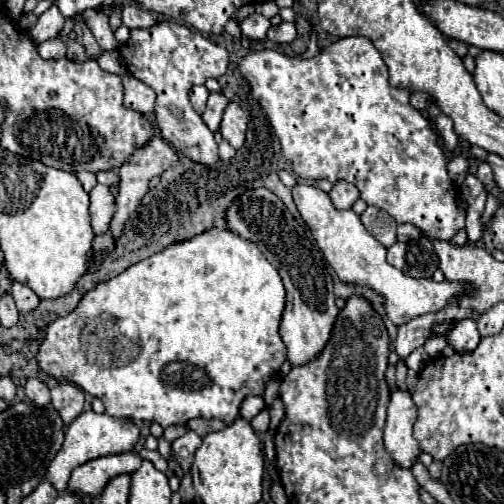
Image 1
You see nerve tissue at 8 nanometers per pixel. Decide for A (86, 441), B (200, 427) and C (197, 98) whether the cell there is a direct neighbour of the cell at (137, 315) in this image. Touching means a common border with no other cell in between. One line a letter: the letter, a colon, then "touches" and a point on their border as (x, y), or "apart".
A: touches (120, 418)
B: touches (197, 417)
C: apart

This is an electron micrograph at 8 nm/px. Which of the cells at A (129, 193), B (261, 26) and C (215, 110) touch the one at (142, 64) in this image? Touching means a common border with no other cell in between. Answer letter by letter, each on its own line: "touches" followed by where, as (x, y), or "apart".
A: touches (170, 143)
B: apart
C: touches (206, 124)

